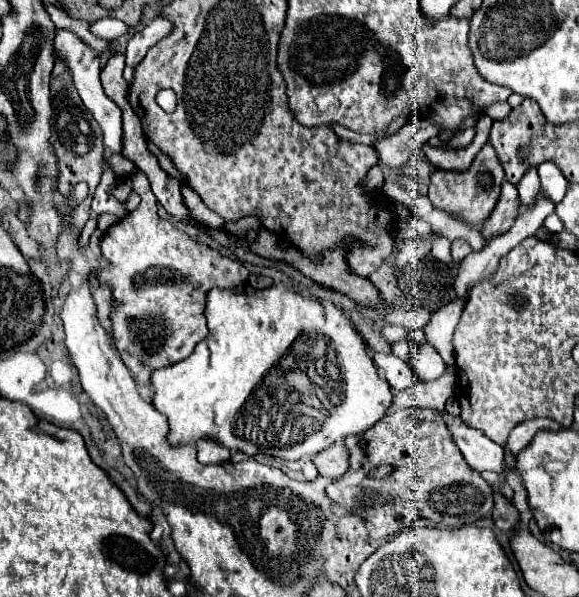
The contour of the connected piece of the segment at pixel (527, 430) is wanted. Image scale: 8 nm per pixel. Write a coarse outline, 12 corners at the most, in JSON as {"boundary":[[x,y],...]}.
{"boundary":[[535,418],[515,426],[505,452],[519,454],[537,430],[559,430],[549,418]]}

